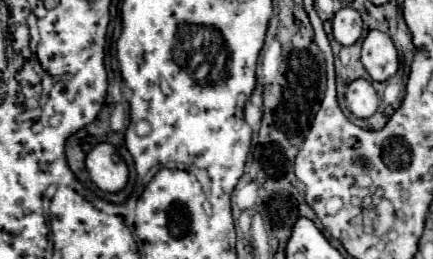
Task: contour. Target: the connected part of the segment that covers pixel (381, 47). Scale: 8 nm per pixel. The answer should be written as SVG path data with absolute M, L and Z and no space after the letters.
M370 31L362 43L362 63L372 81L386 81L398 71L398 51L382 31Z

